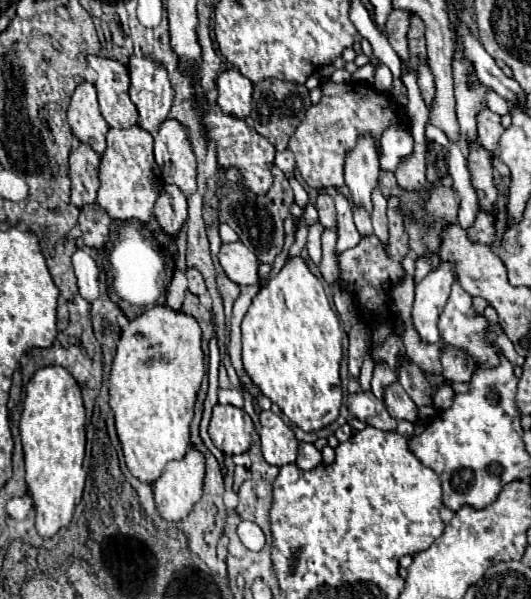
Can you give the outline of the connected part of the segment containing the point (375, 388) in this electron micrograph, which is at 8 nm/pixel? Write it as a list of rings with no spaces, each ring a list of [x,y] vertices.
[[[377,362],[375,370],[373,370],[373,380],[371,380],[371,392],[383,400],[383,388],[387,384],[393,384],[397,380],[397,374],[393,372],[393,368],[389,368],[385,362]]]

